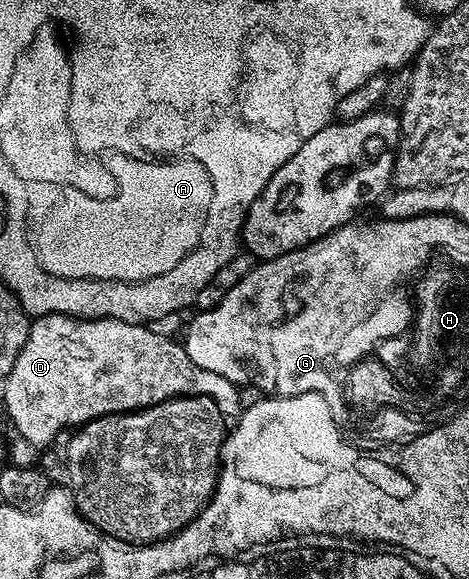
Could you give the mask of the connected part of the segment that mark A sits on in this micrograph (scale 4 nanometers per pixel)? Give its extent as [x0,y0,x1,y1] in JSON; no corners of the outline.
[32,156,212,282]

